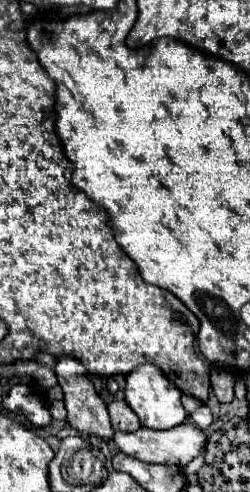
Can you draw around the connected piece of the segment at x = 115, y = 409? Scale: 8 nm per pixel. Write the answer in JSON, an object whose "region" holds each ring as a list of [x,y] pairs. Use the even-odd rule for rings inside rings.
{"region":[[[112,401],[108,405],[114,431],[136,431],[142,427],[136,413],[126,405],[126,401]]]}

